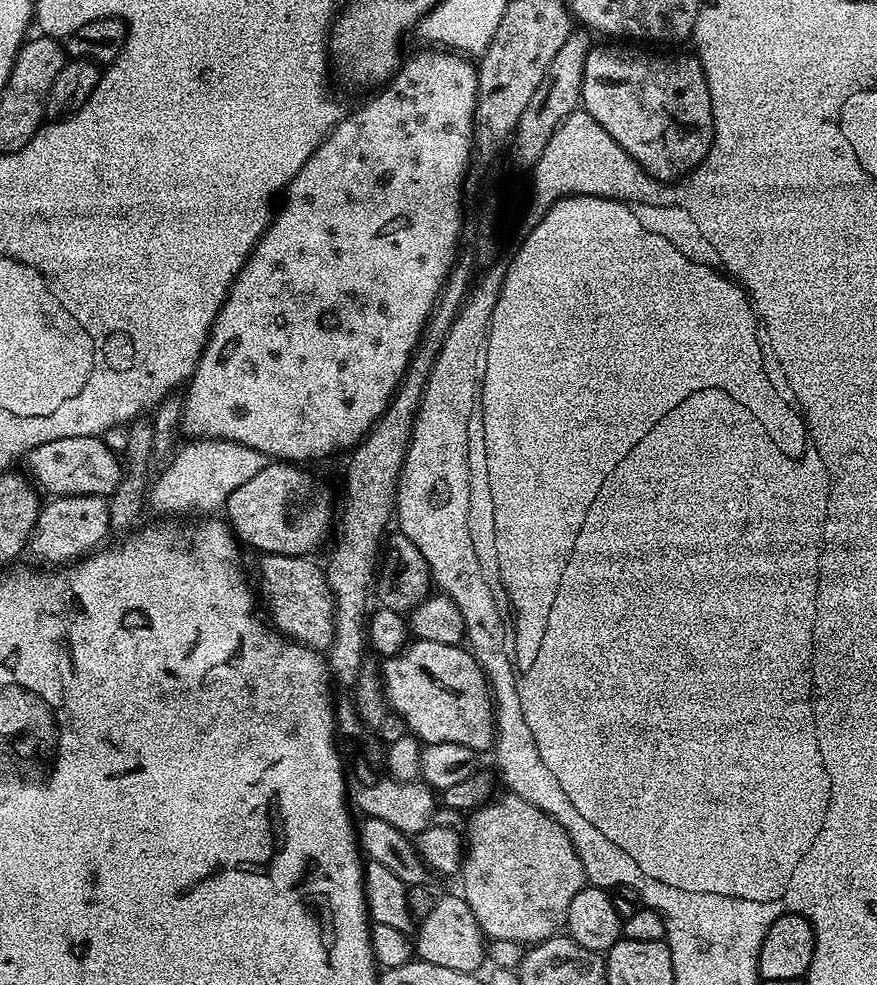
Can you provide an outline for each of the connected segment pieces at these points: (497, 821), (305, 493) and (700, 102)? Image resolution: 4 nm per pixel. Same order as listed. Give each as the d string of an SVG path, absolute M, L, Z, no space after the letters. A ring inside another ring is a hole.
M497 795L469 815L472 817L468 820L464 863L460 865L458 881L464 887L464 901L470 906L478 926L489 941L506 939L531 946L550 939L564 928L570 902L578 890L585 888L586 877L578 850L564 827L550 814L538 810L538 806L522 797L504 795Z
M268 462L250 482L242 482L238 490L228 495L222 509L226 523L232 529L237 541L241 545L249 544L257 548L257 553L273 556L286 554L287 556L312 556L324 544L324 539L329 539L334 528L334 510L332 512L332 496L324 484L319 484L308 472L303 472L303 467L292 462Z
M604 42L601 48L599 46L593 46L588 49L586 66L582 74L582 90L580 91L582 108L587 115L594 118L594 122L598 122L598 126L602 126L602 130L606 130L606 134L610 134L610 138L614 138L614 142L618 142L618 146L622 146L622 150L626 150L626 154L630 154L633 164L642 166L642 170L647 172L649 176L653 176L656 180L675 182L687 176L693 168L698 167L706 158L706 154L712 145L712 103L710 102L708 83L704 77L704 71L702 70L699 59L695 55L651 56L650 53L639 52L636 48L639 47L621 46L616 42Z

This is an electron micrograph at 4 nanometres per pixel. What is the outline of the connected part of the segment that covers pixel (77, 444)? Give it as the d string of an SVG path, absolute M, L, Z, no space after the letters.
M58 438L30 450L26 455L27 475L41 493L57 496L102 496L108 498L118 486L122 460L106 446L103 438Z

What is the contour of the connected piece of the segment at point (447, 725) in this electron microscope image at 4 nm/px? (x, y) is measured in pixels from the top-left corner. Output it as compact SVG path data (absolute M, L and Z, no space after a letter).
M413 639L403 652L383 661L382 687L387 707L397 712L409 733L424 744L458 742L477 754L496 743L492 689L467 647Z

